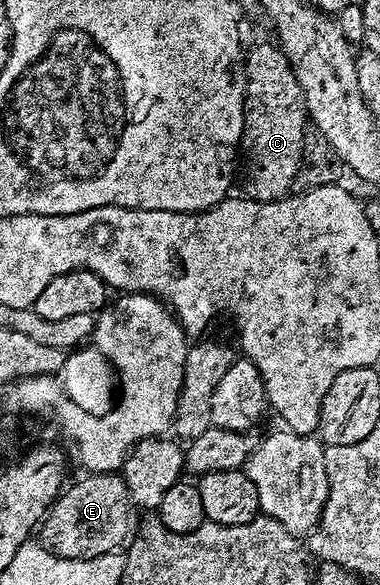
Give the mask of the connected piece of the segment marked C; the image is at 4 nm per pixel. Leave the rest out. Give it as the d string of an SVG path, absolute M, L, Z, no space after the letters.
M277 42L258 43L244 55L246 96L240 159L246 162L250 178L249 198L269 201L283 198L291 190L298 167L303 166L302 150L308 130L306 98L296 73Z

